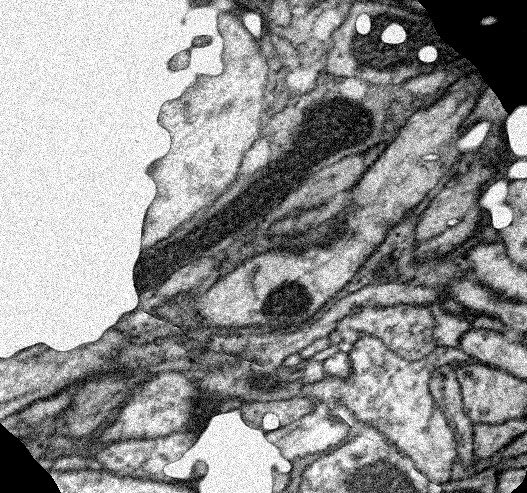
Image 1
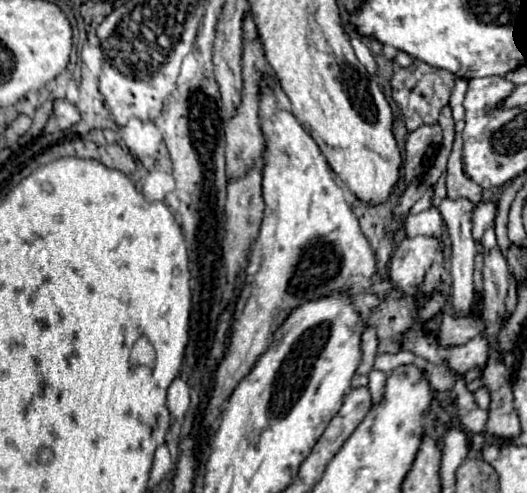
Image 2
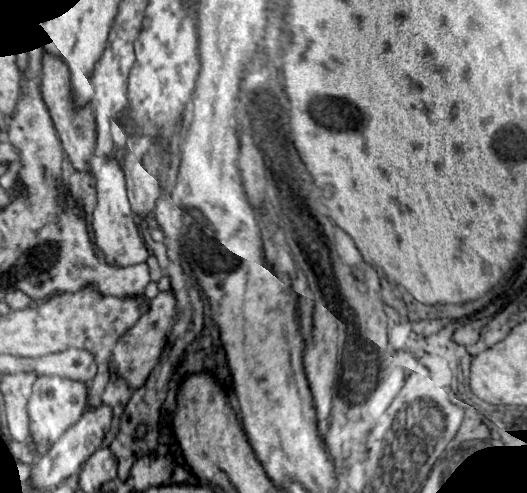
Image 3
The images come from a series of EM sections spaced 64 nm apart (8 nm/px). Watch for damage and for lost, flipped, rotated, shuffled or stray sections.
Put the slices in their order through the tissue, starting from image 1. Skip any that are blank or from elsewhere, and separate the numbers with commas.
1, 3, 2

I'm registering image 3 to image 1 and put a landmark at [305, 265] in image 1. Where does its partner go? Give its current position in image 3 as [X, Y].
[252, 274]

